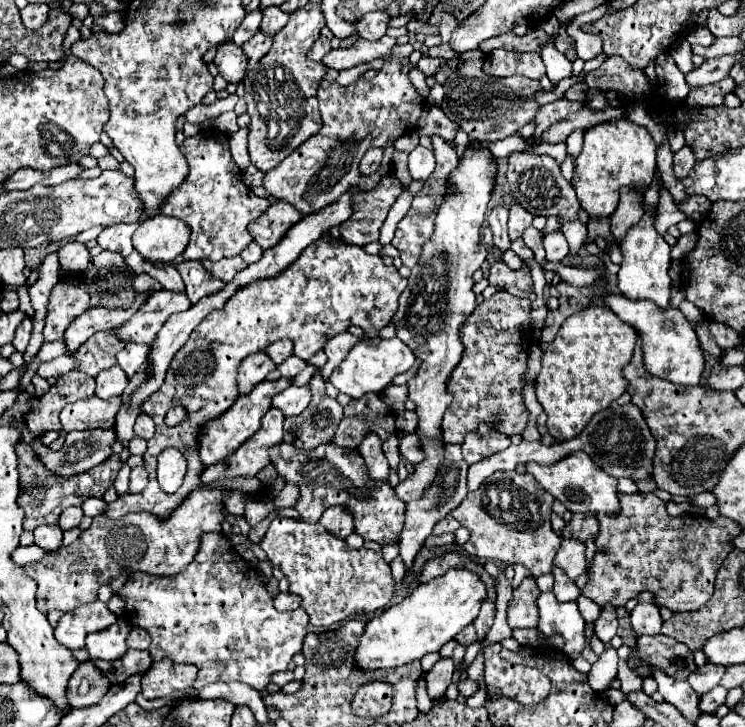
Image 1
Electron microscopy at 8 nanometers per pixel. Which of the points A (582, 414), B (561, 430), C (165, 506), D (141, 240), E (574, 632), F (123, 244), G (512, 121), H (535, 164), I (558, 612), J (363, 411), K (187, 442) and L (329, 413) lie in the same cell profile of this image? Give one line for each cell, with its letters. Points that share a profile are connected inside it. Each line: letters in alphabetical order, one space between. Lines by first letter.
A B
C K
D
E I
F
G
H
J
L

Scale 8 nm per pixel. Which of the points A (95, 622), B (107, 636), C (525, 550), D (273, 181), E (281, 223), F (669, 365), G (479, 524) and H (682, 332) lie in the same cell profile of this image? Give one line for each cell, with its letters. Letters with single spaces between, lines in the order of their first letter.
A
B
C G
D
E
F H

